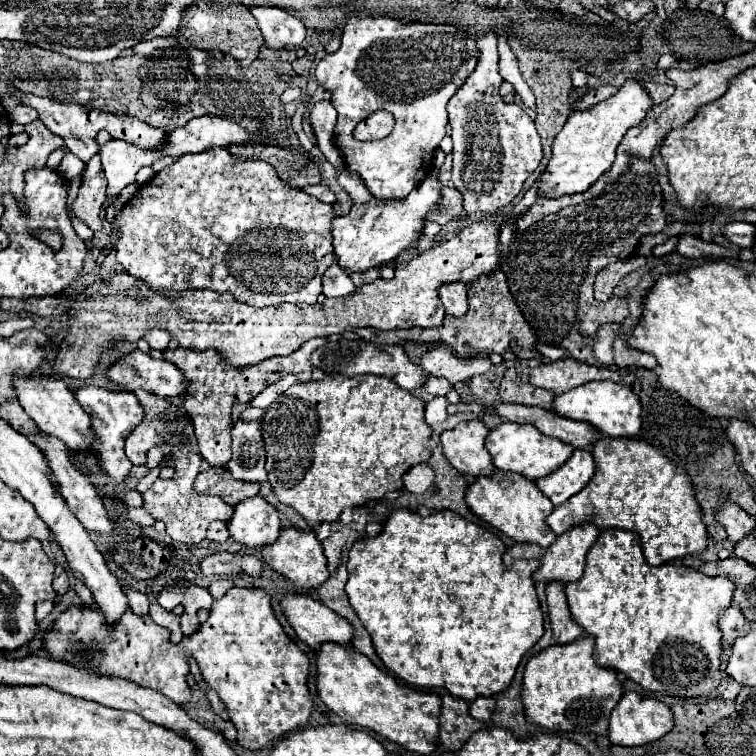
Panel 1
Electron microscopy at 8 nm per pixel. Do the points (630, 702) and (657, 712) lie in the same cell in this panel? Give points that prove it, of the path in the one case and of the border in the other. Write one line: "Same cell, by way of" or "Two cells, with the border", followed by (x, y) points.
Same cell, by way of (644, 709)

